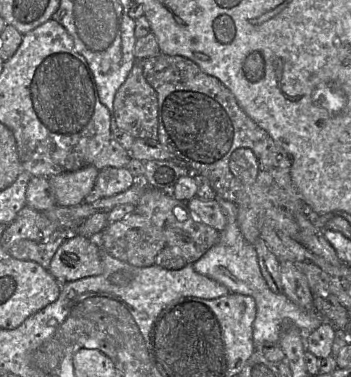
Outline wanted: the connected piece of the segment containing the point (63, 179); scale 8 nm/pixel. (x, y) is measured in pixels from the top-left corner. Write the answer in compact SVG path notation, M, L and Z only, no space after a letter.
M87 166L75 172L50 177L49 182L57 205L71 207L83 203L95 187L98 173L95 166Z

